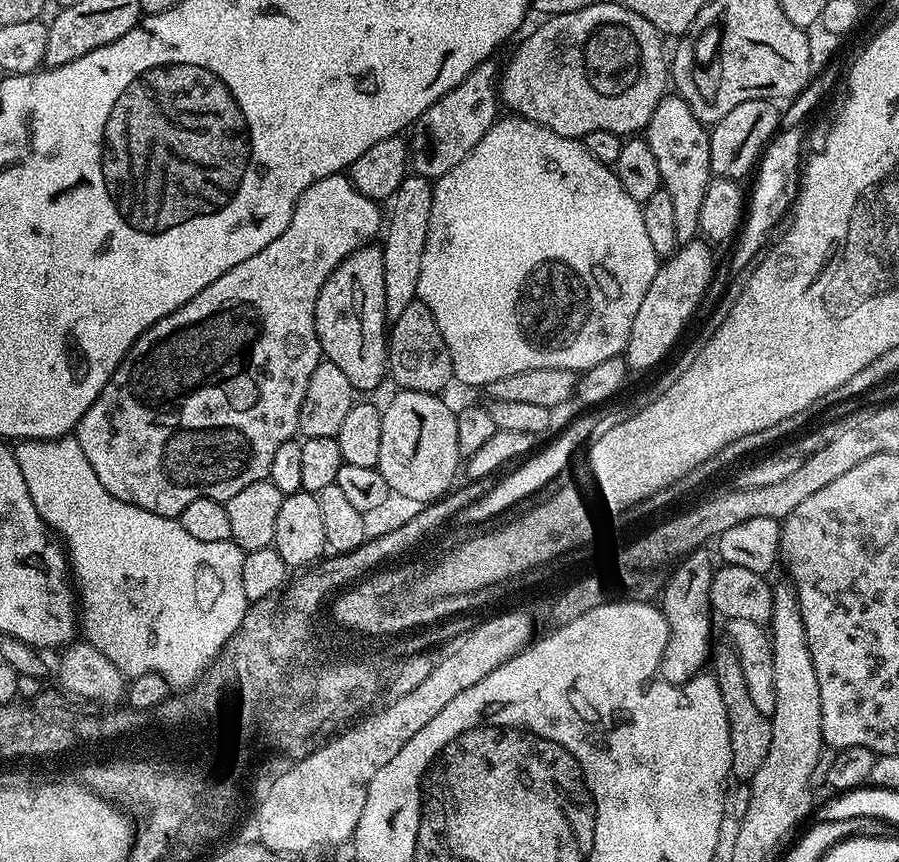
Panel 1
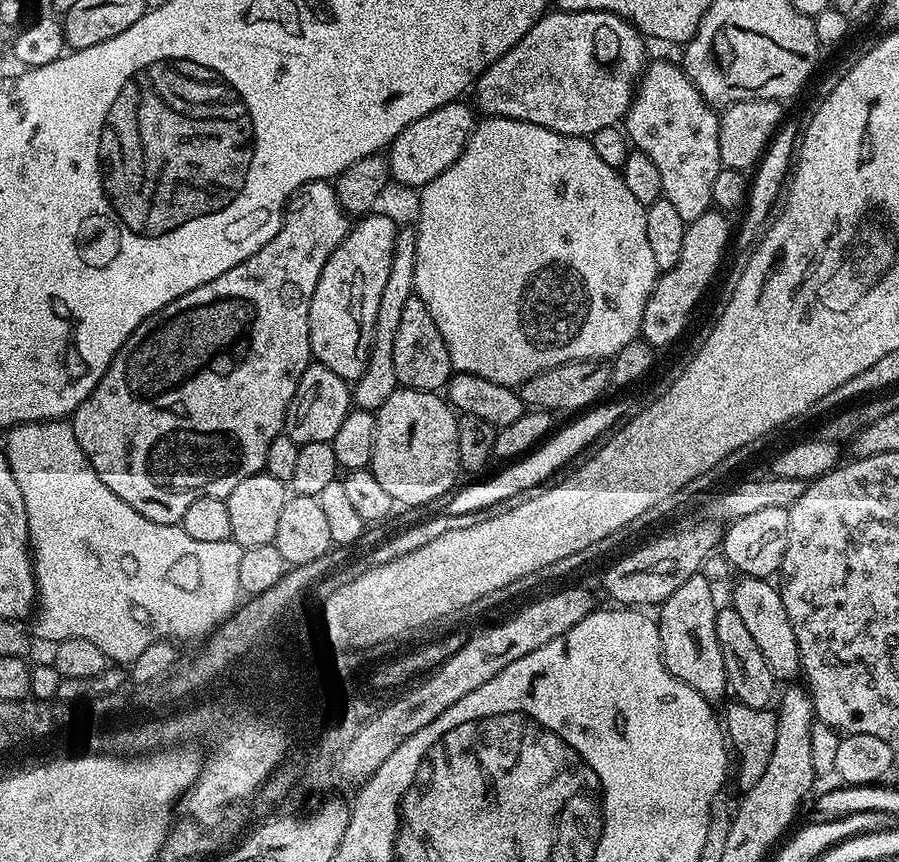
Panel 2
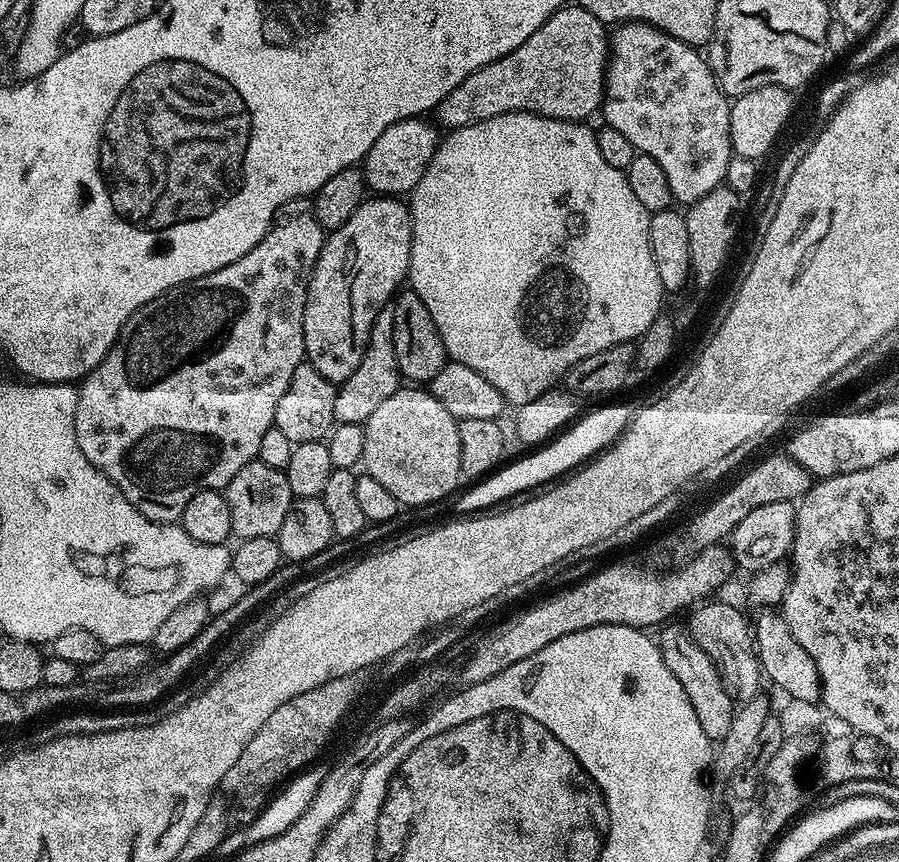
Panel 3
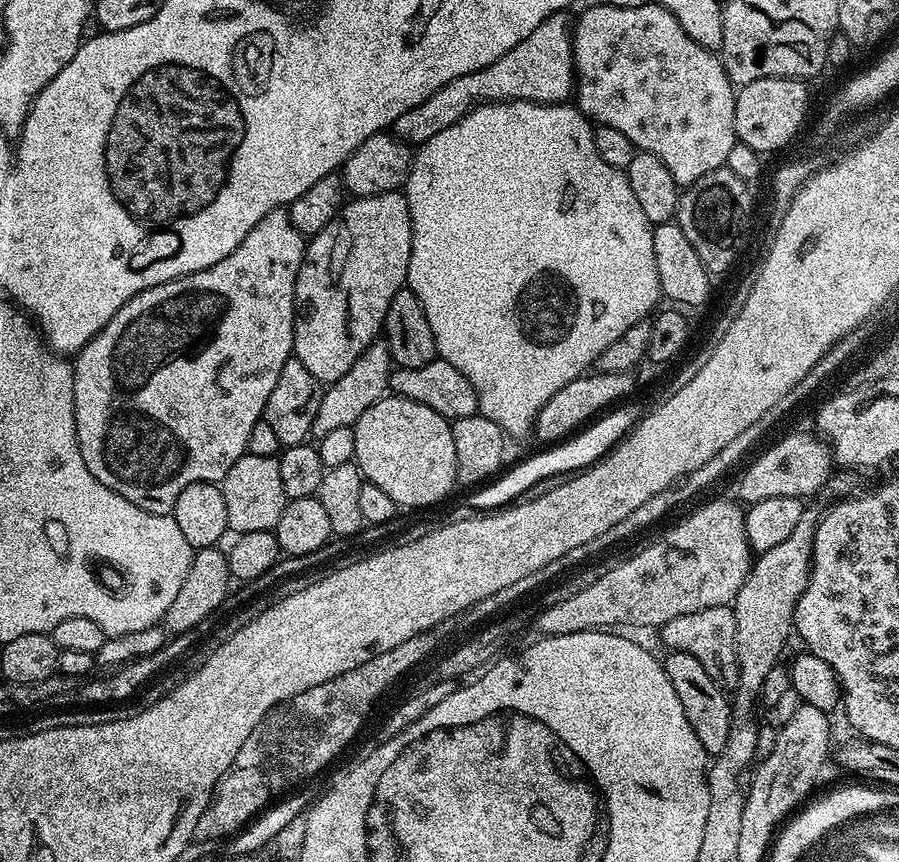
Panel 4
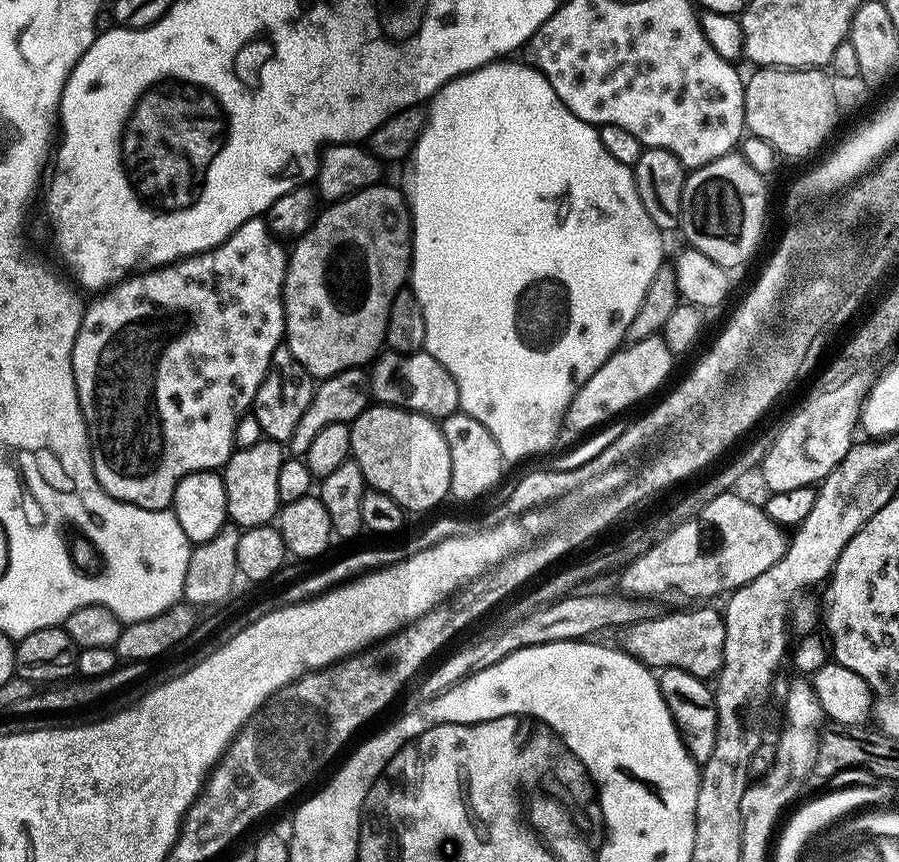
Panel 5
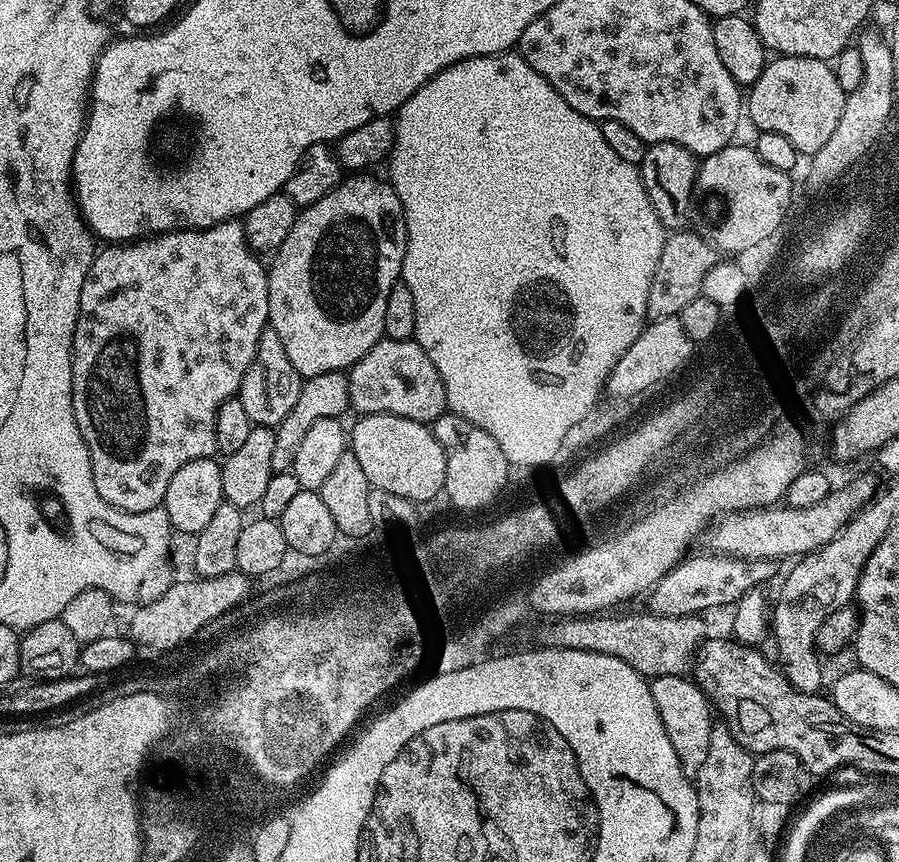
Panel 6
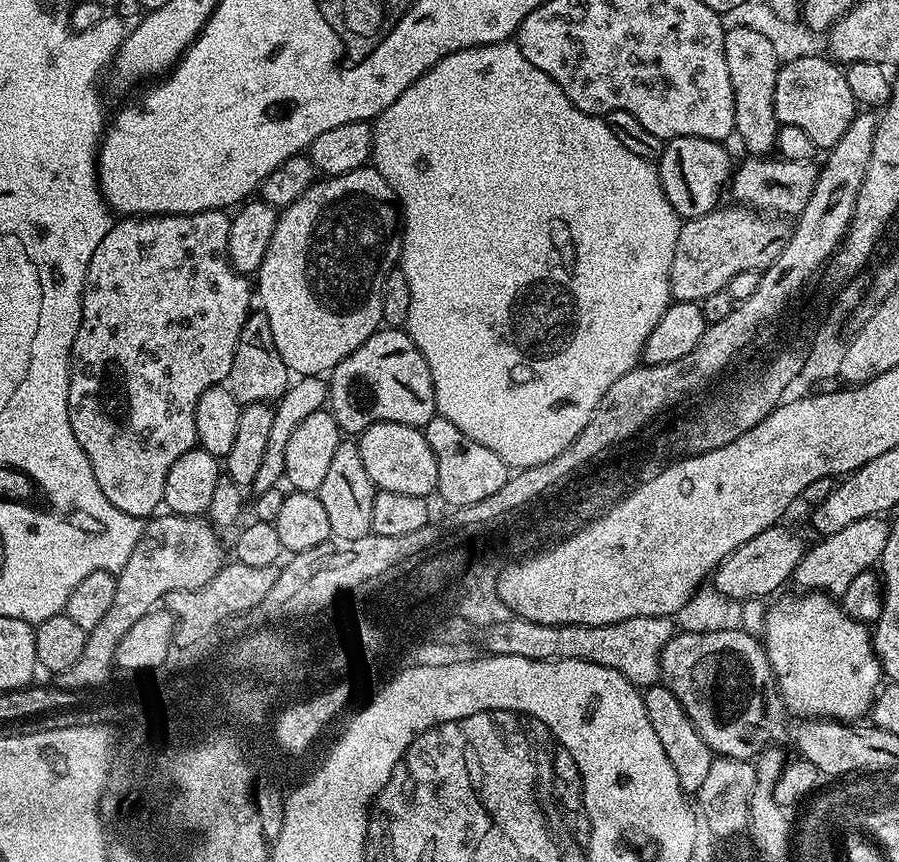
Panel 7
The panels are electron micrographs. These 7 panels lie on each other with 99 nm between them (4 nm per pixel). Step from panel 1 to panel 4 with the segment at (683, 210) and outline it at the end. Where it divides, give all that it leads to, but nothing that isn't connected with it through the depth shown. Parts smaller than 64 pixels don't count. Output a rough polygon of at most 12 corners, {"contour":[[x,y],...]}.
{"contour":[[663,3],[574,20],[574,100],[676,185],[727,165],[737,89]]}

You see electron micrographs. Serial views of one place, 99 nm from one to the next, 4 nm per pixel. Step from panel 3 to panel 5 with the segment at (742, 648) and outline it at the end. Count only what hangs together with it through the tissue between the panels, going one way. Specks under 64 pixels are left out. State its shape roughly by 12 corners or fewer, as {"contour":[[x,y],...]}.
{"contour":[[712,606],[629,624],[622,647],[647,668],[708,682],[724,665]]}

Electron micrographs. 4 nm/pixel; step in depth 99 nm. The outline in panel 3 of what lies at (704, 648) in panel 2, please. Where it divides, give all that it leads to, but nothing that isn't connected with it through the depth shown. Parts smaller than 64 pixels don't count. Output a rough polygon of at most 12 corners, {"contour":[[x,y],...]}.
{"contour":[[683,623],[659,629],[662,662],[682,682],[709,740],[730,730],[734,702],[716,663]]}

